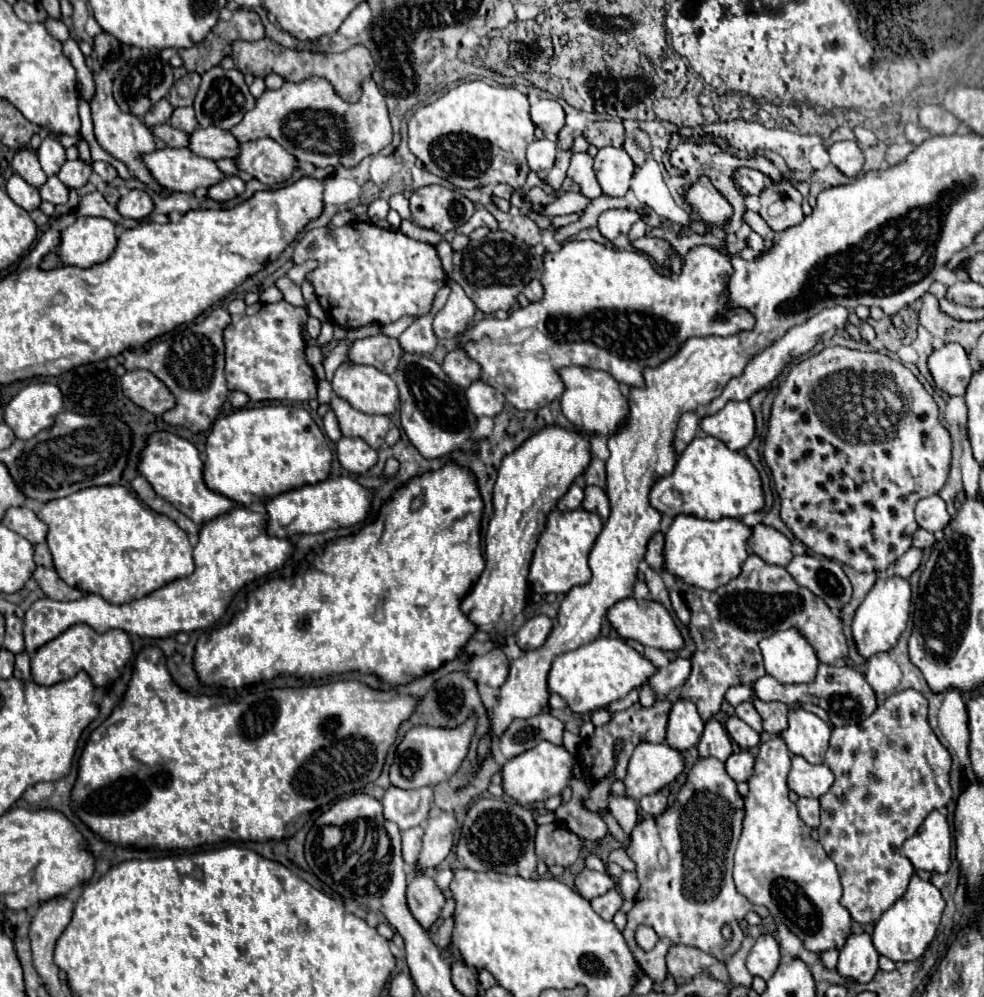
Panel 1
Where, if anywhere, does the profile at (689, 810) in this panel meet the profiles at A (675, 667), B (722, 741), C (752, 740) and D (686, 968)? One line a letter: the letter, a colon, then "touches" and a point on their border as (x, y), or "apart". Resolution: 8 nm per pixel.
A: apart
B: touches (714, 757)
C: apart
D: touches (703, 951)

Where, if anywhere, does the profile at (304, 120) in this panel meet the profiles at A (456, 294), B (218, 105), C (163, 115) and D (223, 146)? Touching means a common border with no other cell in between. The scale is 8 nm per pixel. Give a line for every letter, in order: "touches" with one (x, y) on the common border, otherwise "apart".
A: apart
B: touches (243, 115)
C: apart
D: touches (234, 137)

